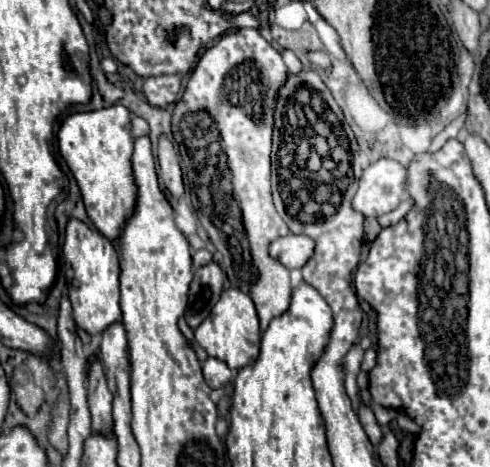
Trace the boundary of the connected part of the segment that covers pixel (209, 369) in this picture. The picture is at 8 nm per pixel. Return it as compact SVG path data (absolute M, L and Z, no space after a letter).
M206 358L206 362L202 364L202 372L204 372L204 380L210 388L220 388L228 380L232 380L230 368L218 358Z

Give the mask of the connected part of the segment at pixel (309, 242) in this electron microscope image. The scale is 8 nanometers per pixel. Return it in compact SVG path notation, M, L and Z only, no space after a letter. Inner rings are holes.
M288 234L270 244L270 256L288 270L302 268L314 252L314 240L304 234Z

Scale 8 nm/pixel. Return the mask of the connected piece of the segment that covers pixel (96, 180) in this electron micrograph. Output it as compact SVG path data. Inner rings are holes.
M114 104L90 112L72 112L58 130L58 148L74 174L90 220L108 240L116 240L128 216L134 210L136 186L132 178L132 134L130 112L122 104Z

